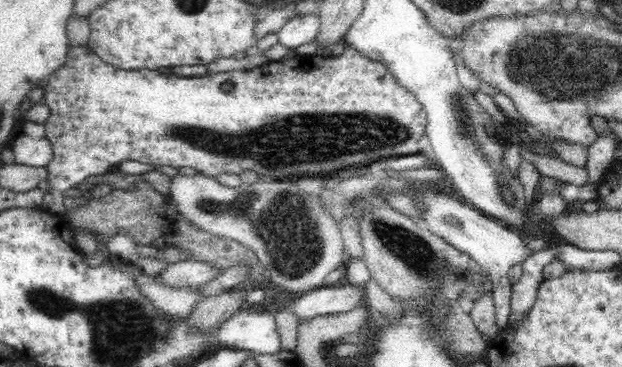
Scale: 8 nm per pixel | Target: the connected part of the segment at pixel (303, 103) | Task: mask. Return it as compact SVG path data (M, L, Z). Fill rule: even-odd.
M75 45L69 46L69 52L67 53L67 60L60 66L58 69L54 70L48 76L48 84L44 87L44 95L42 98L42 102L46 104L46 106L50 109L50 114L47 117L47 124L45 126L45 134L46 139L50 141L50 145L52 145L52 160L48 162L46 167L46 178L50 184L50 192L44 193L44 202L42 204L43 208L51 212L52 214L56 215L57 213L60 215L64 215L66 209L62 204L62 199L66 193L70 193L74 189L76 189L78 184L83 183L83 180L86 180L88 176L100 176L100 174L104 174L105 172L109 171L113 167L120 165L121 162L124 160L136 160L136 162L144 162L144 164L152 164L155 166L174 166L176 168L186 168L189 166L190 168L194 168L196 172L199 172L202 176L210 176L213 177L214 180L217 180L220 174L235 174L236 176L240 176L242 172L256 172L258 176L268 176L270 180L282 180L282 176L286 178L294 178L298 179L300 176L323 176L326 178L333 180L332 175L334 172L338 172L338 170L346 170L346 168L356 168L358 166L374 166L376 167L376 160L384 160L384 158L396 158L396 156L408 156L408 154L418 154L420 153L421 146L419 144L419 140L424 136L426 133L427 128L427 112L424 110L424 107L418 102L418 99L406 88L404 88L399 82L398 79L388 71L384 65L376 60L371 60L369 57L363 56L360 52L354 51L354 48L344 48L344 52L342 52L341 56L300 56L296 55L292 59L282 60L273 63L266 63L262 66L258 66L258 68L252 68L252 70L230 70L230 72L220 72L220 73L206 73L200 78L180 78L180 76L164 76L164 74L158 74L158 72L154 72L154 70L150 69L131 69L130 71L126 71L124 69L114 68L113 65L106 64L106 62L102 61L96 54L94 54L93 50L88 48L87 45ZM225 82L230 82L233 84L233 91L231 93L224 93L220 86Z

